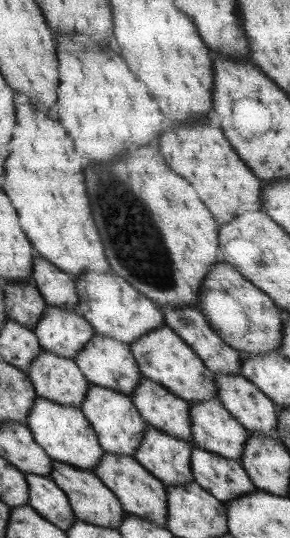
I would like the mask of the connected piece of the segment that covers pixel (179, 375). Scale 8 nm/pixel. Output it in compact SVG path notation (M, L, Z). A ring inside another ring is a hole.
M162 325L142 335L129 347L141 376L158 383L171 394L186 401L188 406L197 404L197 401L209 401L216 398L215 385L213 385L214 373L211 373L193 350L167 326Z

